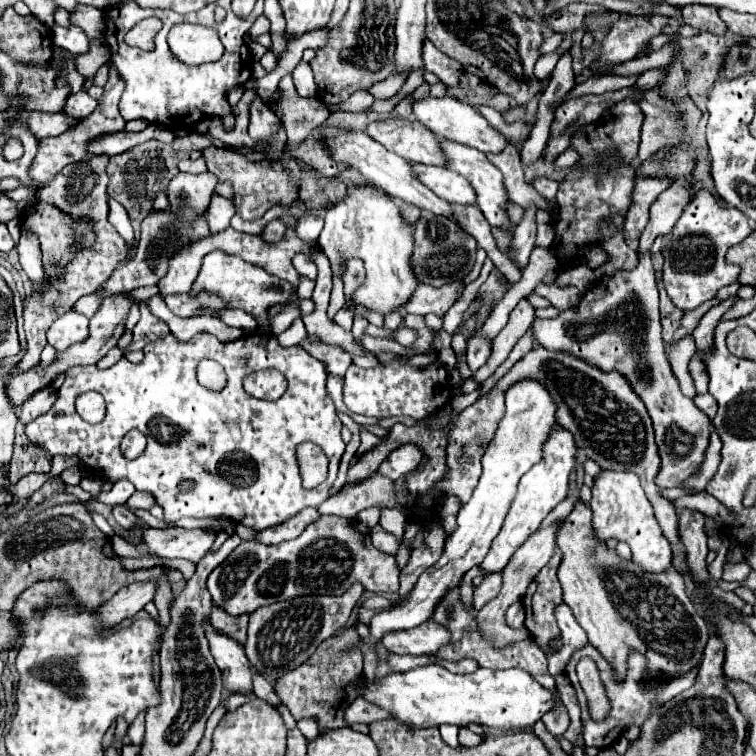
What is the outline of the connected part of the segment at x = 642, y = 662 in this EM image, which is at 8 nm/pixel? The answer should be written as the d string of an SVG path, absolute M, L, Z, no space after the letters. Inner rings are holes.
M586 644L584 648L576 650L576 654L572 654L572 658L570 658L568 666L566 666L566 676L570 678L570 682L572 682L574 690L576 690L578 704L580 704L580 708L582 708L584 742L586 742L586 746L594 746L594 748L608 748L608 746L612 746L630 726L642 726L656 710L660 710L662 704L658 704L656 698L658 698L658 694L664 690L664 686L668 684L668 680L654 680L654 682L652 682L652 680L650 680L650 682L646 680L646 676L648 676L648 660L646 660L638 650L630 650L626 676L624 676L624 680L620 682L620 680L616 678L616 670L612 670L612 664L606 662L604 656L598 654L598 650L596 650L592 644ZM582 656L590 656L592 660L596 660L600 674L604 676L604 686L606 686L608 698L610 698L610 702L612 702L612 712L610 712L610 716L608 716L604 722L594 722L594 720L590 718L590 714L588 714L586 696L584 696L580 684L578 684L578 678L576 678L576 664L578 664L578 660L580 660Z

